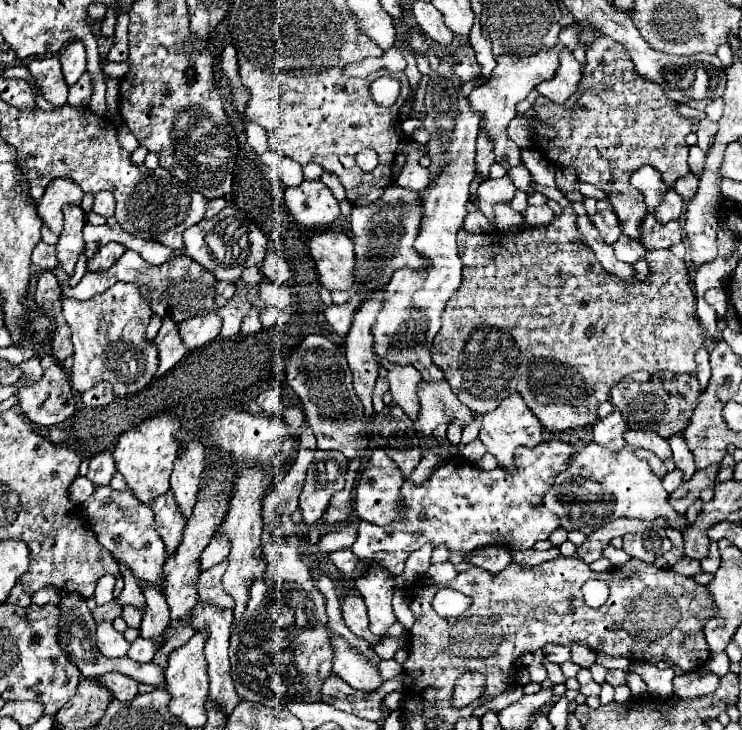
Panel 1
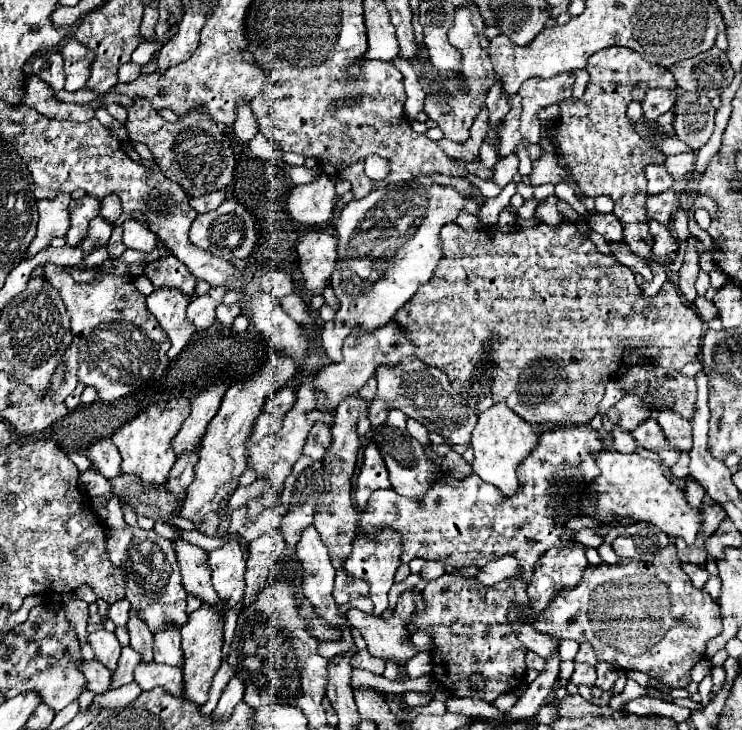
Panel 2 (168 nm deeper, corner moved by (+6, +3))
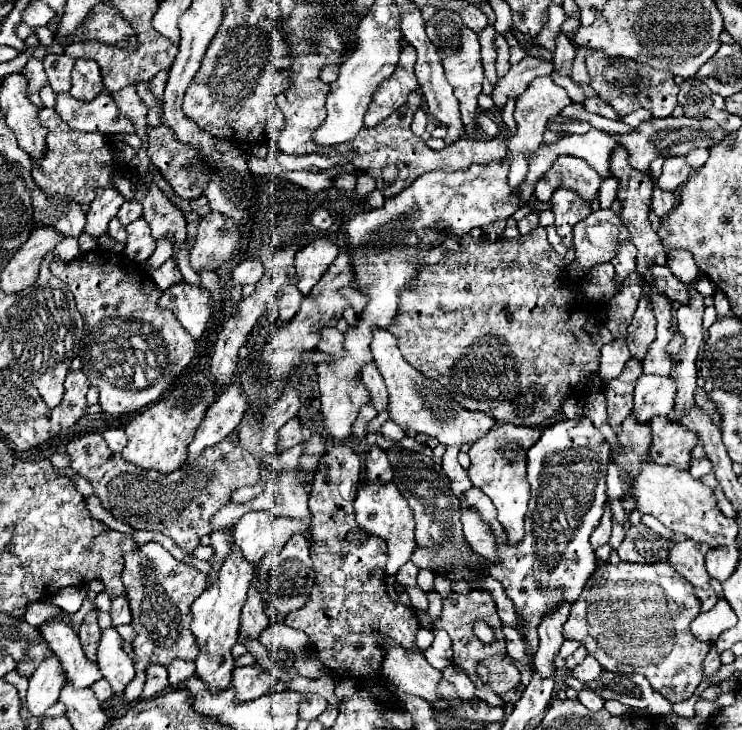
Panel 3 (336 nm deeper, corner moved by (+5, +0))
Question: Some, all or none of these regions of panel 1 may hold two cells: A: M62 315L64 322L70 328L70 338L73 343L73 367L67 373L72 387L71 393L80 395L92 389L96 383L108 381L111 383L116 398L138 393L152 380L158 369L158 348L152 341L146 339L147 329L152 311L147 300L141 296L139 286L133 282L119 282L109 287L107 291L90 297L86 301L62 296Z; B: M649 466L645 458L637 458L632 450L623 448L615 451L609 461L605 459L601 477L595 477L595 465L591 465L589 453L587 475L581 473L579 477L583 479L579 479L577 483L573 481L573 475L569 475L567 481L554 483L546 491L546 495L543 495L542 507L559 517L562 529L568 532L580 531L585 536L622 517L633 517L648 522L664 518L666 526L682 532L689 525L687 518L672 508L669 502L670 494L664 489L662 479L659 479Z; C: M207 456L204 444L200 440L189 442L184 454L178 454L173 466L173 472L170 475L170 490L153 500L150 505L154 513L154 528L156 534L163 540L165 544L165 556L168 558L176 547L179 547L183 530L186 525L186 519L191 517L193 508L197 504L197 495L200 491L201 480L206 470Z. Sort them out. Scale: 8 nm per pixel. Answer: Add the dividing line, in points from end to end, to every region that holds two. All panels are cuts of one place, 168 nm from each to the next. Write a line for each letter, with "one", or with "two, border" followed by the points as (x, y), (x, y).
A: one
B: one
C: two, border (170, 490), (175, 504), (185, 519)

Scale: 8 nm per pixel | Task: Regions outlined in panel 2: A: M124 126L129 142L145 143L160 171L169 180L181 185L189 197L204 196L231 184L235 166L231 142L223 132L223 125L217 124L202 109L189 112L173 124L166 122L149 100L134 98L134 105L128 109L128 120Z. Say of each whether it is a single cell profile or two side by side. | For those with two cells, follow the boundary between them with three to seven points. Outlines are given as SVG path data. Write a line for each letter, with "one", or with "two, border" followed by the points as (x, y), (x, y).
A: one

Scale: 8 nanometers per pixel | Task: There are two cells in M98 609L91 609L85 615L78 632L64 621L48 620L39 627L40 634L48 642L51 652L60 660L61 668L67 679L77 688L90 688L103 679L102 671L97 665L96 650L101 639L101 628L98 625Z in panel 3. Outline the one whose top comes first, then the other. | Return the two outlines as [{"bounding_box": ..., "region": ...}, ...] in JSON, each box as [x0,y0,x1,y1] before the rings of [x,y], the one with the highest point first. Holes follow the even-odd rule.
[{"bounding_box":[78,609,101,662],"region":[[[91,609],[85,615],[78,629],[78,638],[88,659],[97,662],[96,650],[101,639],[101,628],[98,625],[98,609]]]},{"bounding_box":[38,620,103,688],"region":[[[48,620],[38,629],[60,660],[67,679],[77,688],[90,688],[103,679],[97,662],[88,659],[77,632],[64,621]]]}]

